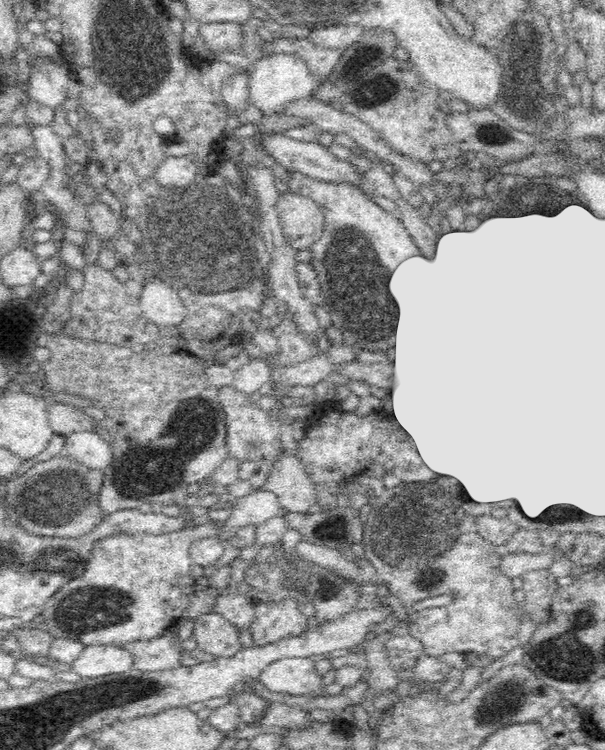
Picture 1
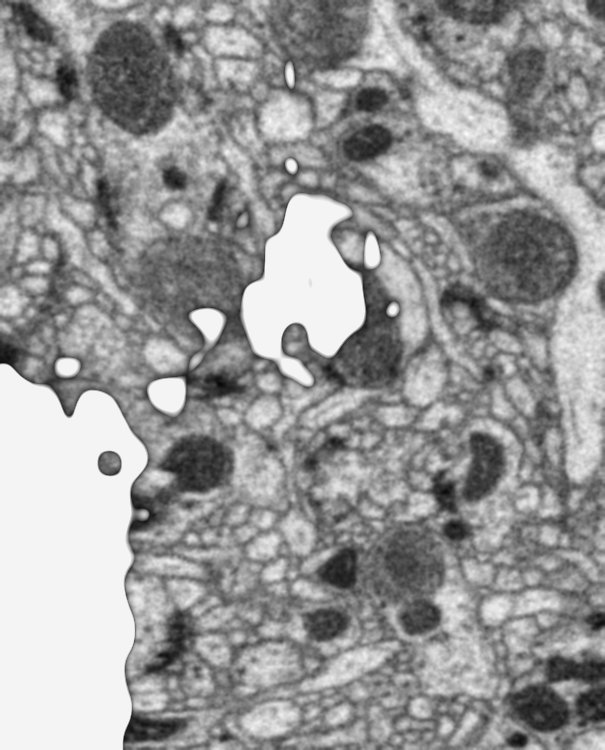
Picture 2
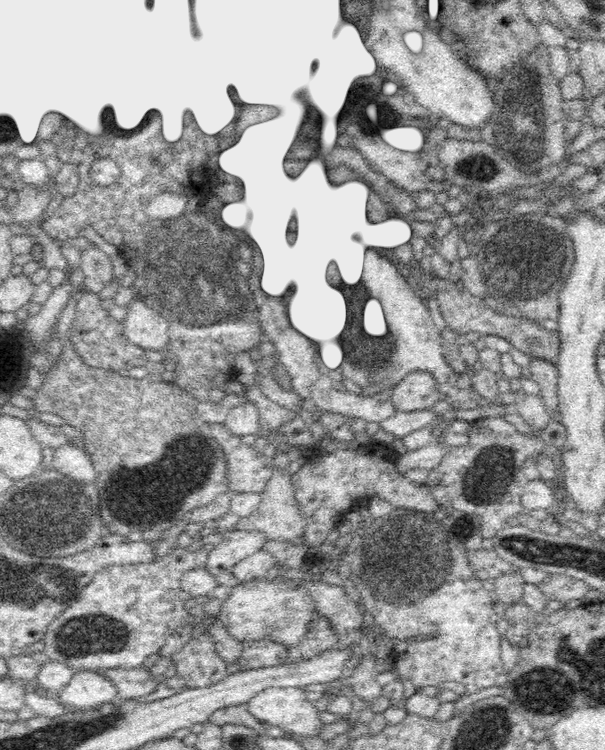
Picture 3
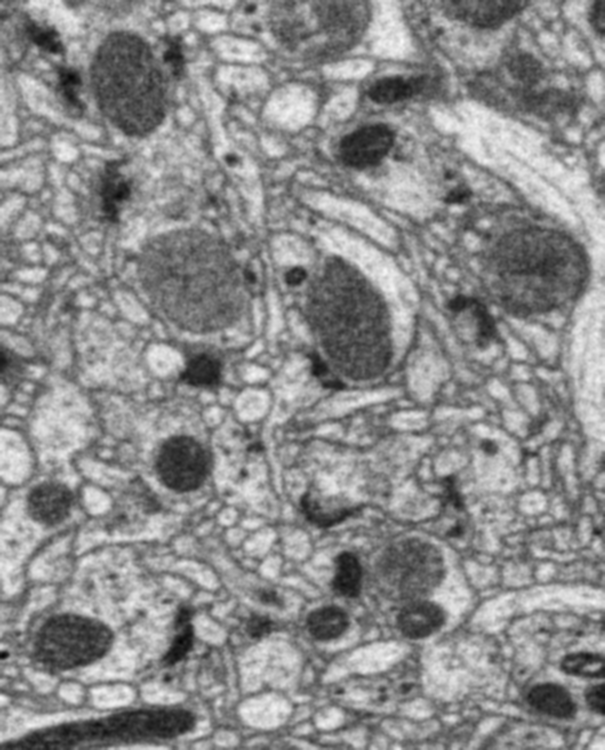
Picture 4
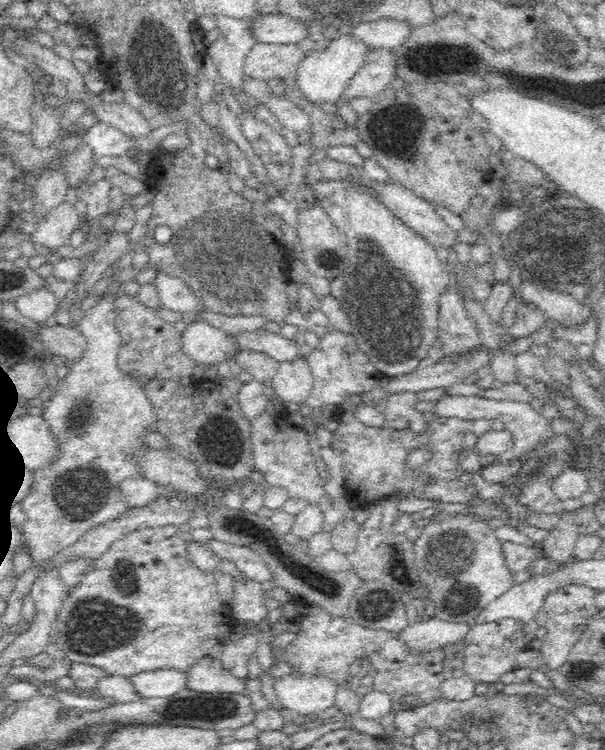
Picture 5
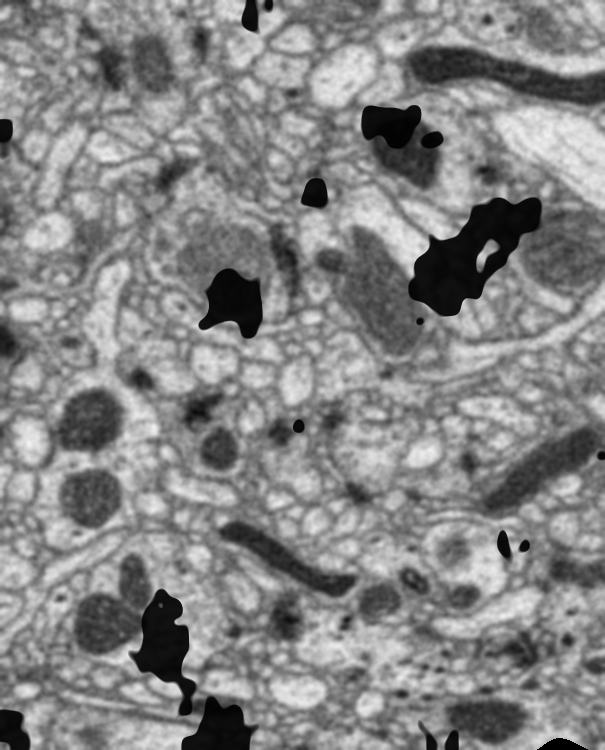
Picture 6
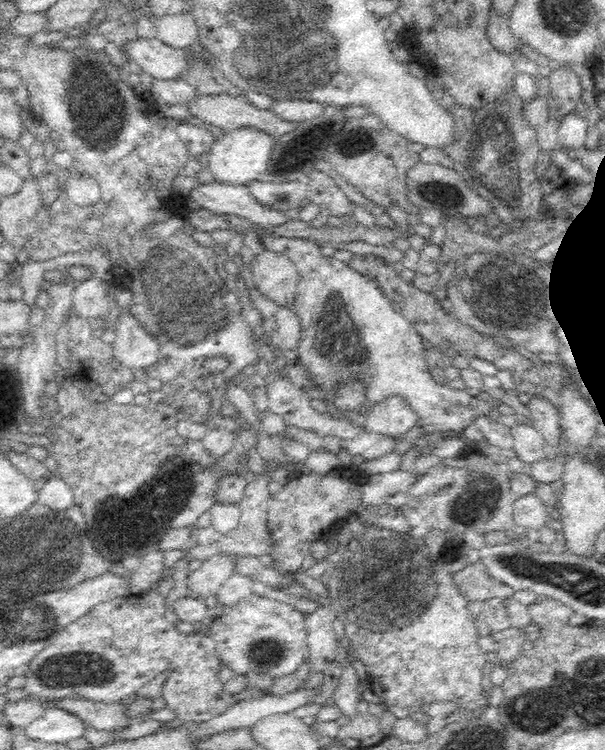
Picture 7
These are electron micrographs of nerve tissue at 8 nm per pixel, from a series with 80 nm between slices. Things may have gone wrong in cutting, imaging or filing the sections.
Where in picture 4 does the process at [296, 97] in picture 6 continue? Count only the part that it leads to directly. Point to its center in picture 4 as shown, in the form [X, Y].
[237, 83]

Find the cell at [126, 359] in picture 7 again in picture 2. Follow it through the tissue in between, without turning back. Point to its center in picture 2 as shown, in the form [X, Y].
[165, 358]

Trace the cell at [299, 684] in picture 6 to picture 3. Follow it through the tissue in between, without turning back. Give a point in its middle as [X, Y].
[287, 709]

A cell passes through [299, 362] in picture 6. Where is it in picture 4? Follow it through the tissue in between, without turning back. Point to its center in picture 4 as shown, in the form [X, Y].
[253, 404]

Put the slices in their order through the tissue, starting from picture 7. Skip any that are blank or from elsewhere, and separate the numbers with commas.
7, 3, 1, 2, 4, 5, 6

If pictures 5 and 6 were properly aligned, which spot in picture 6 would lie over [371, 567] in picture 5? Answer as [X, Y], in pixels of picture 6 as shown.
[370, 564]

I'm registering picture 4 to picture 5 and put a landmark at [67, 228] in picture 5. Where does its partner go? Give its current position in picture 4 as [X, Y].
[31, 240]

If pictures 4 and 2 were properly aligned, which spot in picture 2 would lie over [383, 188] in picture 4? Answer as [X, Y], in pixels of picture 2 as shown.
[387, 190]

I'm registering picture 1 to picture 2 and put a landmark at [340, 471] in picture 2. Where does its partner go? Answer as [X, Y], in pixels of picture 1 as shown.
[342, 433]

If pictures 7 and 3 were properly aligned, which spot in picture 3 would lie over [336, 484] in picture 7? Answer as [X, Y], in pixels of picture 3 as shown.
[359, 459]

